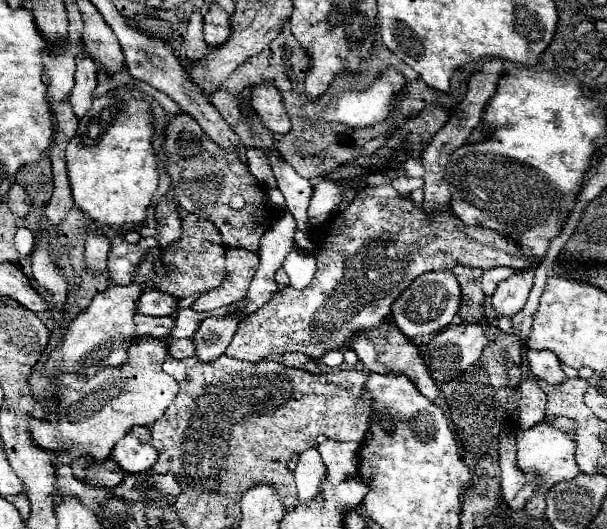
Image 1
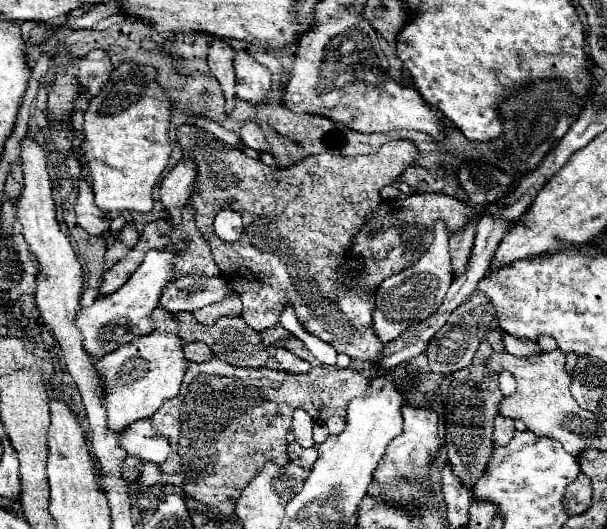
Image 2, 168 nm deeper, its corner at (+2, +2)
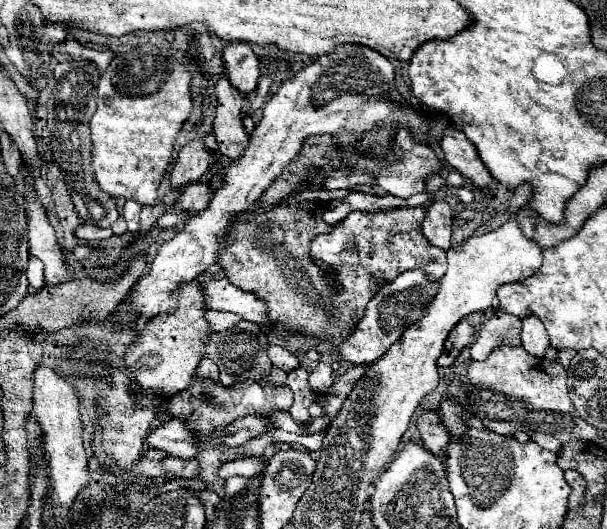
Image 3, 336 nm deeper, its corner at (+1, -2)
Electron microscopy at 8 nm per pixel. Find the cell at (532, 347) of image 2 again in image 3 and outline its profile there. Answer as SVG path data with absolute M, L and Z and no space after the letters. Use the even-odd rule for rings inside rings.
M497 309L493 317L481 323L477 339L471 345L471 357L475 361L485 361L493 347L503 345L521 345L521 319L511 317L511 313L503 313L503 309Z

